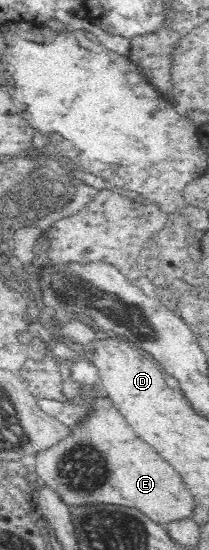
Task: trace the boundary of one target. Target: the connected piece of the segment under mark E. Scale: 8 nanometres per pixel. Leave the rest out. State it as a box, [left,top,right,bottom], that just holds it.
[19,352,193,523]

